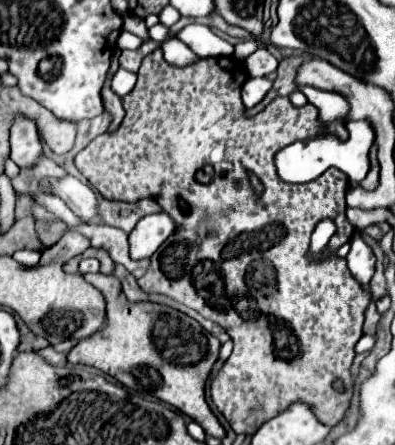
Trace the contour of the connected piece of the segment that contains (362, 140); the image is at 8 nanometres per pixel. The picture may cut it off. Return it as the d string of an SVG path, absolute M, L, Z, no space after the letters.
M351 120L347 124L347 130L349 130L347 142L339 142L335 136L317 136L315 140L293 142L293 144L281 148L275 154L275 168L277 168L279 178L283 182L291 182L291 184L311 182L315 178L319 178L329 166L335 166L341 172L345 172L349 176L349 180L361 182L369 172L369 148L373 144L373 128L365 120L361 120L361 122Z

